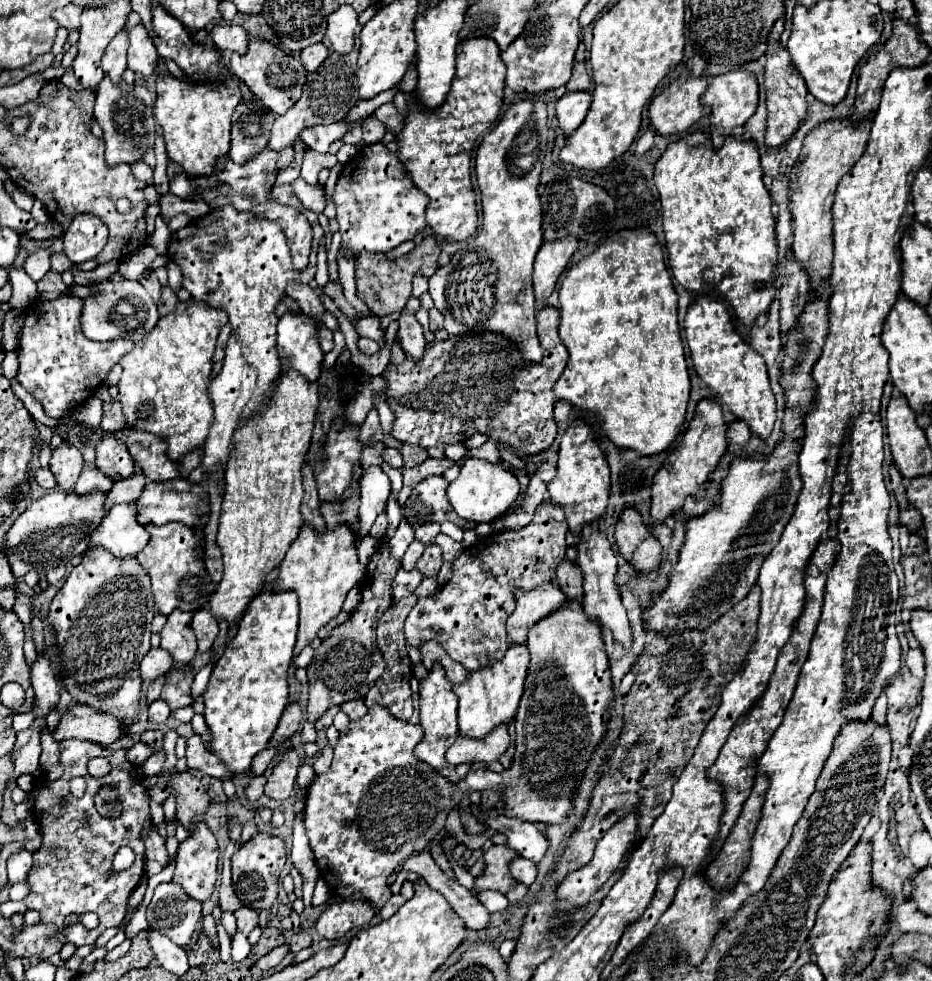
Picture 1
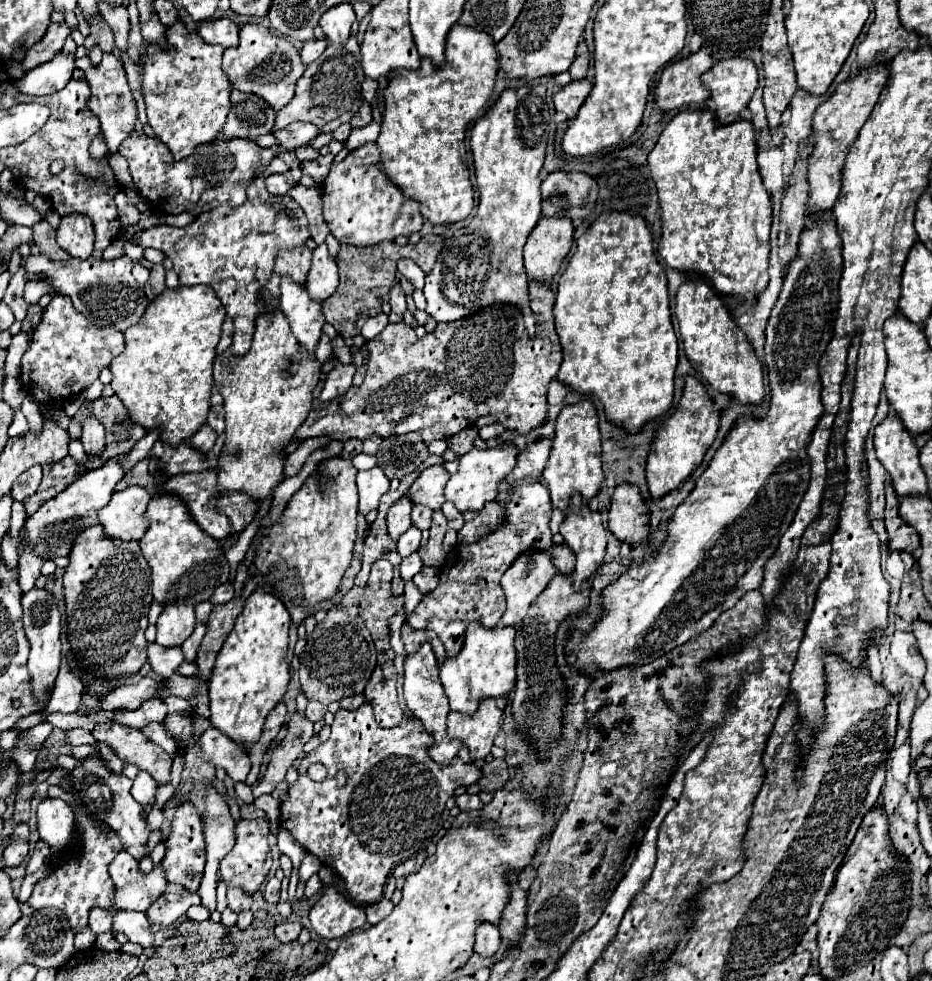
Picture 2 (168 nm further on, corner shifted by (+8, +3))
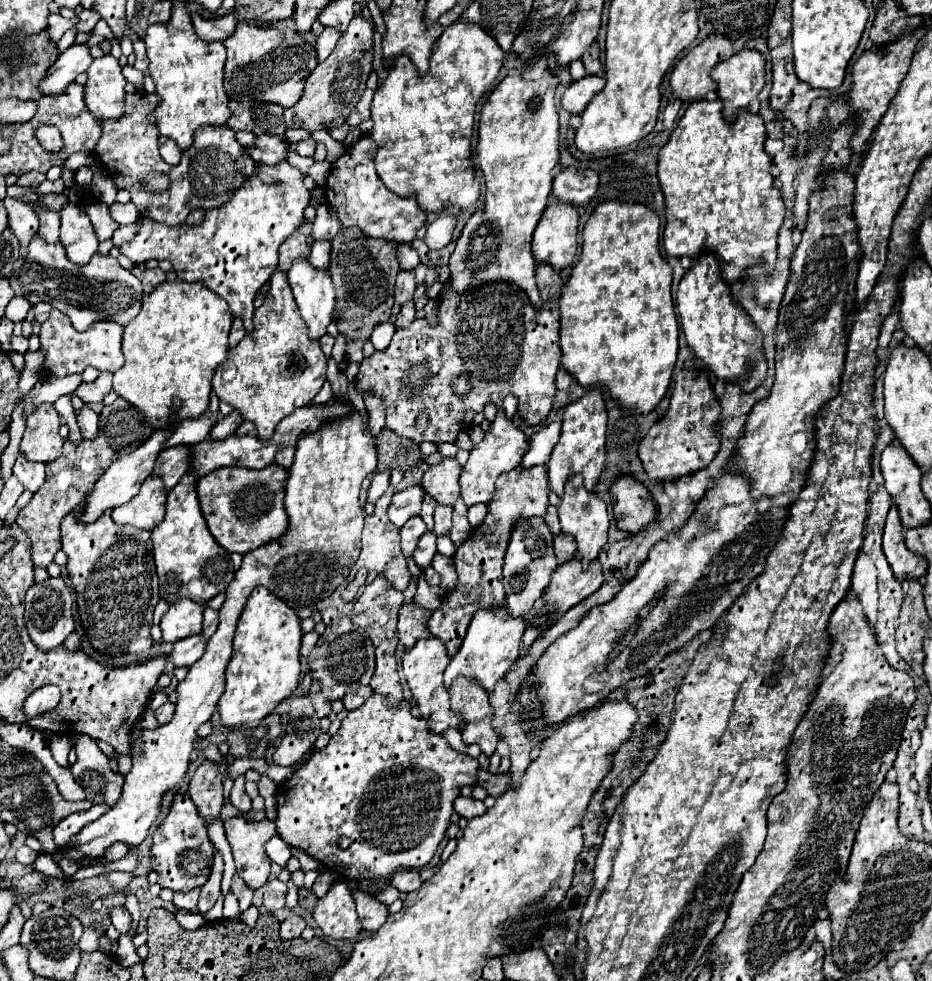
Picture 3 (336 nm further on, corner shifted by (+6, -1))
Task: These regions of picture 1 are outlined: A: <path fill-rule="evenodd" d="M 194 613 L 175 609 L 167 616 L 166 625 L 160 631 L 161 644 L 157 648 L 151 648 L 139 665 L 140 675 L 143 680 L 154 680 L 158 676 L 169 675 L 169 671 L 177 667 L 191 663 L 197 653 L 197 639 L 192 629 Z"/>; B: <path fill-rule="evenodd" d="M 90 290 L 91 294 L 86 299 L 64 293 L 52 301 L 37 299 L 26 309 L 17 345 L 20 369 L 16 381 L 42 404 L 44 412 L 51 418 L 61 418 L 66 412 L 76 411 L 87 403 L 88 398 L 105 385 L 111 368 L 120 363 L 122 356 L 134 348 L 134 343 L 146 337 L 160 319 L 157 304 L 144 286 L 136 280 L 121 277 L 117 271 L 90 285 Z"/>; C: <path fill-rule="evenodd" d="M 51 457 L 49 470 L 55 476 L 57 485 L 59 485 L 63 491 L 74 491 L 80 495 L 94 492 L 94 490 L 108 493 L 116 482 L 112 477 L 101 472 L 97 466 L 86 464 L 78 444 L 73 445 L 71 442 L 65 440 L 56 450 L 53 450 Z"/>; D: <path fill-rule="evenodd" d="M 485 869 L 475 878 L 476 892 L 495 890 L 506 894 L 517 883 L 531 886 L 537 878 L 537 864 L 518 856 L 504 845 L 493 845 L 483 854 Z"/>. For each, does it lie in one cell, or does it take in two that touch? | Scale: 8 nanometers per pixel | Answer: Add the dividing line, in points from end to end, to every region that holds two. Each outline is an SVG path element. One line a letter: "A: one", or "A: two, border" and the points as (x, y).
A: two, border (158, 647), (164, 648), (170, 654), (172, 668)
B: two, border (84, 299), (81, 305), (80, 325), (90, 340), (104, 341), (125, 337), (134, 342)
C: two, border (84, 462), (76, 483), (72, 488), (73, 490)
D: two, border (517, 856), (508, 864), (509, 873), (516, 883)

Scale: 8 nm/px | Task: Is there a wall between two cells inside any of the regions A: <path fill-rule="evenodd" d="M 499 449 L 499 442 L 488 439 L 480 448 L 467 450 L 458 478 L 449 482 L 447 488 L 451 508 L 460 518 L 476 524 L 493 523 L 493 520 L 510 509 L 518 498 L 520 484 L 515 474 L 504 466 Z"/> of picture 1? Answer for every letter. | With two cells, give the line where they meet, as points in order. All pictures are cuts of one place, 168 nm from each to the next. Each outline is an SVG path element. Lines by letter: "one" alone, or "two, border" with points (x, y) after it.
A: two, border (465, 459), (478, 457), (503, 465)

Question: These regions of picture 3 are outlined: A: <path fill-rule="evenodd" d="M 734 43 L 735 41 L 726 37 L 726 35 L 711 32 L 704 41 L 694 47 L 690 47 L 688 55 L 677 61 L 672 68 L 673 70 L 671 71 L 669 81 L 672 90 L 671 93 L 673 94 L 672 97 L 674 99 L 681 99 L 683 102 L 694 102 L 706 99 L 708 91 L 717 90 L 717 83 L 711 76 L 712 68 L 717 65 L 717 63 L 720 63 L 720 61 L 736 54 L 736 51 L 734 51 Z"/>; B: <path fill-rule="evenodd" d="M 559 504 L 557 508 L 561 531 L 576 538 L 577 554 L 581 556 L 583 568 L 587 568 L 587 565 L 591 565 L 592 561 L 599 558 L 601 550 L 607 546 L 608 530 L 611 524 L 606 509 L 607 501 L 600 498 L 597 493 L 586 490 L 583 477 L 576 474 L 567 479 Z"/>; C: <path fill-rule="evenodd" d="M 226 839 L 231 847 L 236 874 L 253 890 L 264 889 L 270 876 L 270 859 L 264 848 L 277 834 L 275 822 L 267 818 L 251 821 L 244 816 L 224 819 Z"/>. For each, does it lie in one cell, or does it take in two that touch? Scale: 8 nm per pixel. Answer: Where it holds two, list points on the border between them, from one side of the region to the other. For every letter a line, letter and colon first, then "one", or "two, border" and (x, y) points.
A: one
B: one
C: one

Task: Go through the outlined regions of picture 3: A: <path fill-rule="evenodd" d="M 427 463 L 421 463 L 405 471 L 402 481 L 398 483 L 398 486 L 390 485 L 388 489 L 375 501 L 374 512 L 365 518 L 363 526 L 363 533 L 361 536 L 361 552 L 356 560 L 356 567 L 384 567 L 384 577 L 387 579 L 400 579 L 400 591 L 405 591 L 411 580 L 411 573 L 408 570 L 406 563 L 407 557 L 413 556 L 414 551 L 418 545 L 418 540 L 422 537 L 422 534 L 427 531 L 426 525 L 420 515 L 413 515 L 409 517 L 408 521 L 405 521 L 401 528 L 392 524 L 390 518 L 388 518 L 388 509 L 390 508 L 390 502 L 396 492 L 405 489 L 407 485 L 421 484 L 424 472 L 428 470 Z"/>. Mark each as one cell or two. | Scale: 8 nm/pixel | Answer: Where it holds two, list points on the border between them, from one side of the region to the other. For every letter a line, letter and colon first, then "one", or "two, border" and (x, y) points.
A: two, border (399, 528), (400, 549), (406, 558)

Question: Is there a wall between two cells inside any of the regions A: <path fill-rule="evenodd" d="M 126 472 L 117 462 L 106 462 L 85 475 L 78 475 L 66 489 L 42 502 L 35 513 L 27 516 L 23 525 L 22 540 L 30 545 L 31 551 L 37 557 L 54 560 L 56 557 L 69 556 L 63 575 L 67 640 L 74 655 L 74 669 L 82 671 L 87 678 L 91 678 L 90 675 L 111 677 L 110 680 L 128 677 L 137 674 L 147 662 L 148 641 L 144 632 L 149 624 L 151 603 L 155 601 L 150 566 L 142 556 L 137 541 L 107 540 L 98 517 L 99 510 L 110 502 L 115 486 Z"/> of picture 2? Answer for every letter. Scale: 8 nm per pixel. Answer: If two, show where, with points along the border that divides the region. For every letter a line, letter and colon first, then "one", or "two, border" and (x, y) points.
A: two, border (99, 524), (86, 528), (73, 541), (69, 555)

